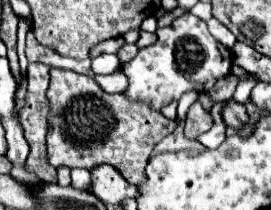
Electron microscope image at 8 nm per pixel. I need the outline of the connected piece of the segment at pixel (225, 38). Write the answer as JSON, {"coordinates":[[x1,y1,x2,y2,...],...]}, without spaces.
{"coordinates":[[212,17,207,22,209,31,214,36,214,38,221,42,225,47,232,48,237,39,234,34,223,24,221,24,216,18]]}

